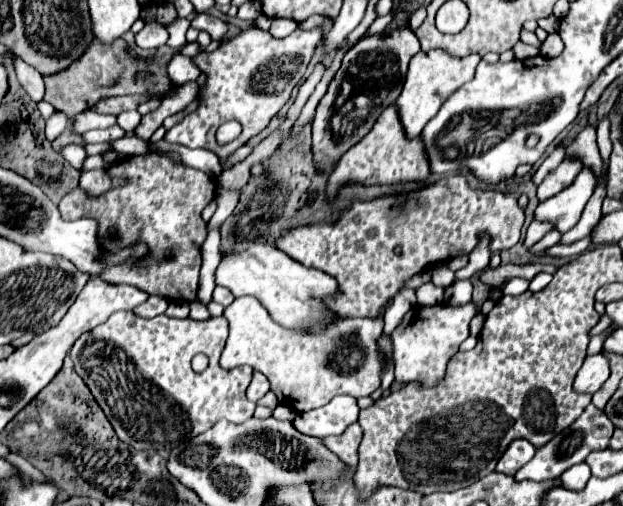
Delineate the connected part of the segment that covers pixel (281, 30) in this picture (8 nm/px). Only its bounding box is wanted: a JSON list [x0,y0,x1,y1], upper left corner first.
[273,20,297,38]

